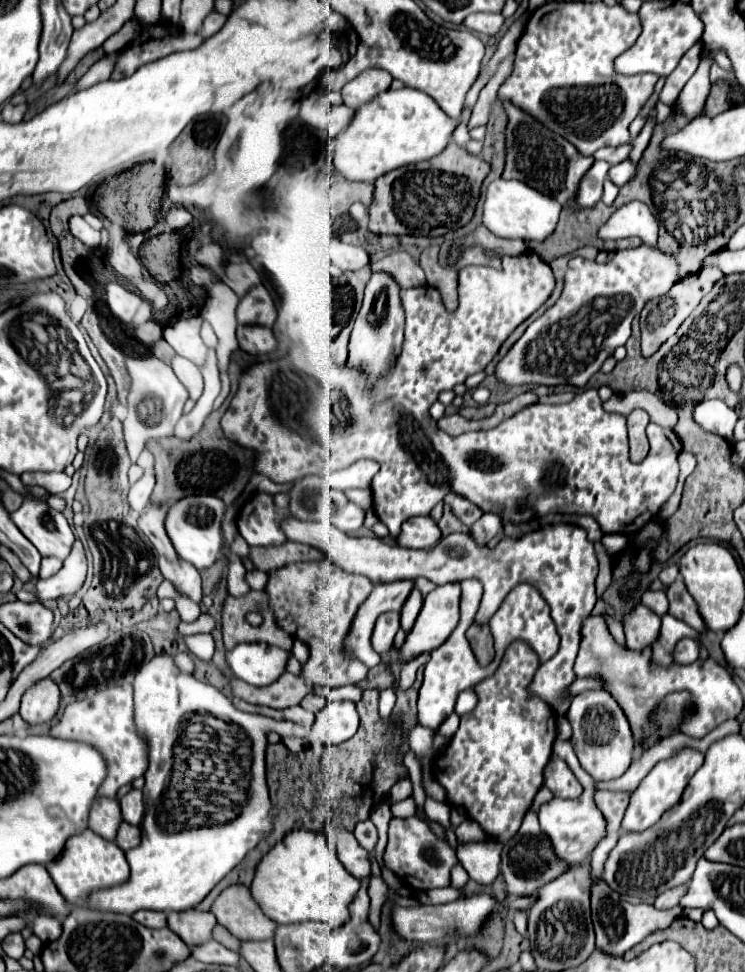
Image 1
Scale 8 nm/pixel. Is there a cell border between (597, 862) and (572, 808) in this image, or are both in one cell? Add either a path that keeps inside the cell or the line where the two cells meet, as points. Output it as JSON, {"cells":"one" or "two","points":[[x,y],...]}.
{"cells":"two","points":[[589,858],[595,847],[606,835],[605,818],[601,810],[595,805],[593,799],[596,790]]}

